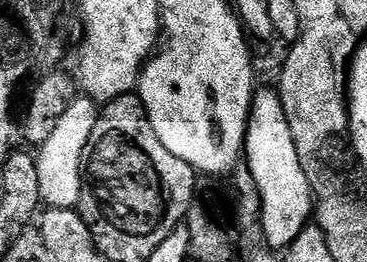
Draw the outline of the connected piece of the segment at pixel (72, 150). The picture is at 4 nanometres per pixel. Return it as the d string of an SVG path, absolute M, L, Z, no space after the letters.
M80 98L65 110L65 114L55 123L55 129L46 133L47 141L43 149L37 152L40 172L40 194L42 203L48 209L75 208L79 195L85 183L83 174L83 151L93 134L93 126L101 115L96 101L90 98Z

